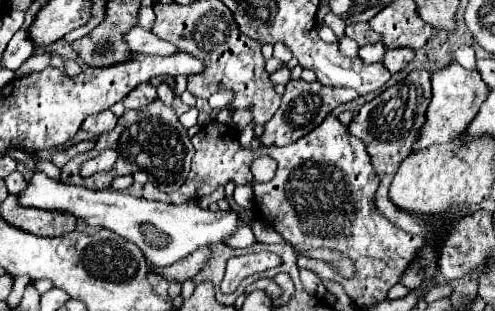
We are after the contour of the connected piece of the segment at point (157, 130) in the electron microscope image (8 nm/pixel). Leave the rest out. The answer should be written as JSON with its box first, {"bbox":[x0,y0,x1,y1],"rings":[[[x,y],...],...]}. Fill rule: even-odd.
{"bbox":[60,97,193,193],"rings":[[[161,97],[153,99],[149,105],[137,111],[127,109],[125,115],[117,121],[117,127],[113,131],[99,135],[92,150],[76,155],[62,167],[60,180],[69,185],[85,186],[85,179],[79,175],[79,167],[86,159],[95,158],[105,149],[115,149],[119,153],[115,167],[107,171],[109,177],[145,171],[149,175],[149,181],[165,193],[177,191],[177,187],[185,181],[185,175],[189,173],[191,157],[193,157],[193,143],[191,143],[191,137],[187,135],[187,129],[179,123],[175,109],[165,105]]]}

